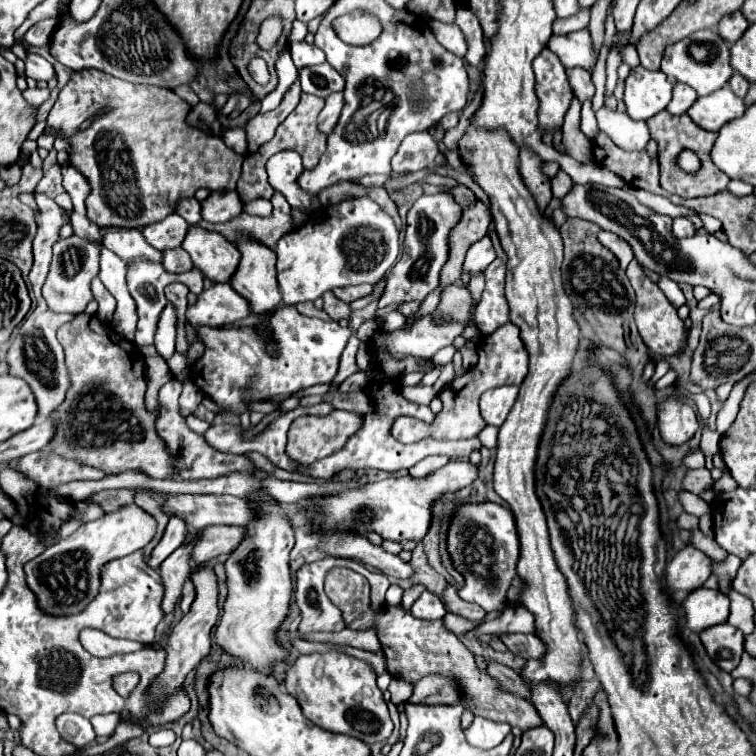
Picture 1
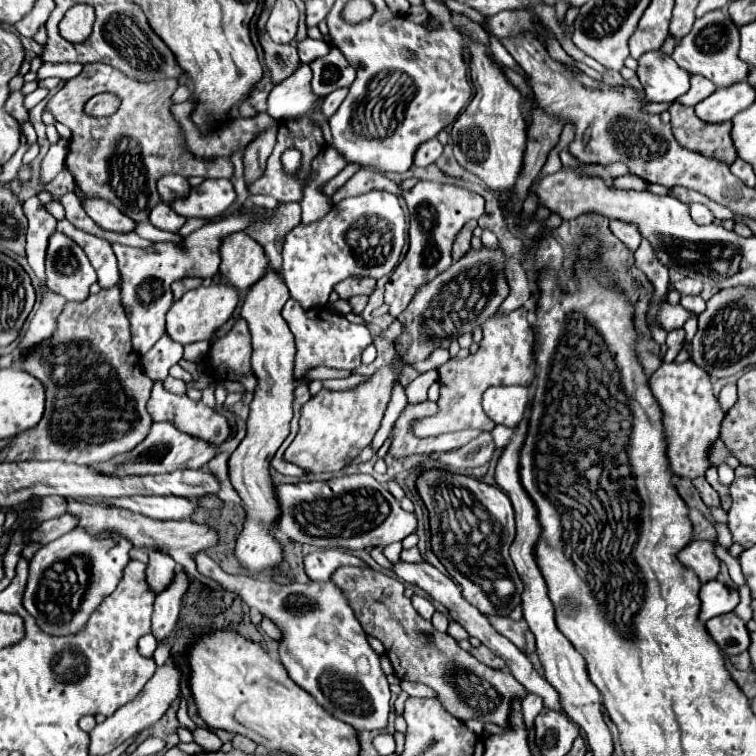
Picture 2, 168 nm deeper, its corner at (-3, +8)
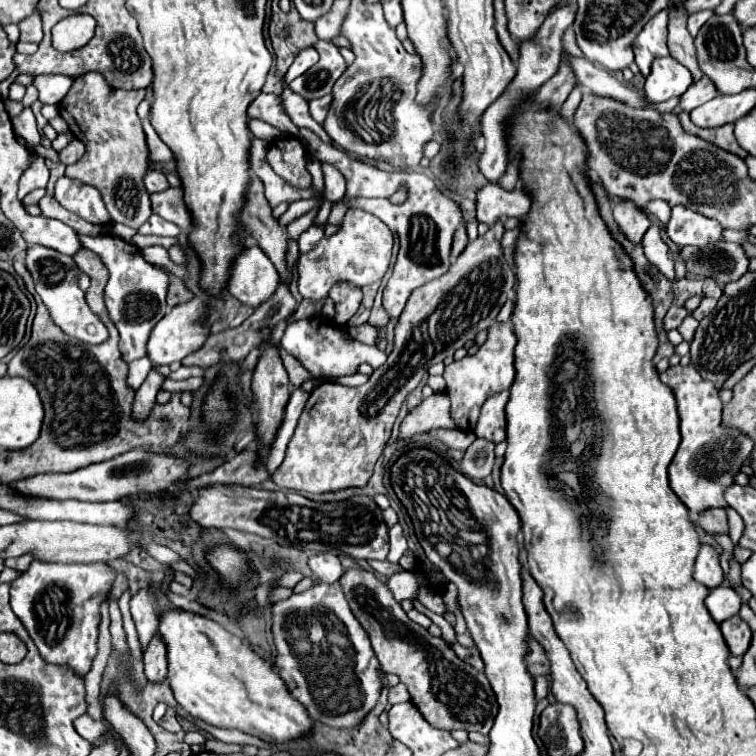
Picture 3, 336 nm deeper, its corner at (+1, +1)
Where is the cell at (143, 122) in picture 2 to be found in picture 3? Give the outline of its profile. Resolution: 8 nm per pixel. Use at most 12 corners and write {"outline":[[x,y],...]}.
{"outline":[[102,75],[60,103],[86,155],[66,175],[94,185],[110,217],[150,215],[142,91]]}

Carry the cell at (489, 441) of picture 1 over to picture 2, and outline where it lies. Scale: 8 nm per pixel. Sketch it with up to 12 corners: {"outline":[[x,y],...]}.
{"outline":[[496,426],[492,438],[496,448],[504,448],[514,433],[512,428]]}

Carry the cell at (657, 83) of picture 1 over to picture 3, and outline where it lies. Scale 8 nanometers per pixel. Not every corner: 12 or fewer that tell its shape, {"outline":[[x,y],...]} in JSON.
{"outline":[[674,57],[652,63],[646,97],[662,103],[680,97],[692,83]]}

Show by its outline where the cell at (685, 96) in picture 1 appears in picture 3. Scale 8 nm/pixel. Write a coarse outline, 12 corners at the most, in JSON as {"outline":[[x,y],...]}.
{"outline":[[704,75],[680,99],[680,109],[690,113],[718,95]]}

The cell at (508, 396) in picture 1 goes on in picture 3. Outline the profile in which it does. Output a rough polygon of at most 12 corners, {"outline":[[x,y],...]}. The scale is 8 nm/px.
{"outline":[[508,391],[482,405],[474,429],[478,439],[500,443],[506,439],[504,405]]}

